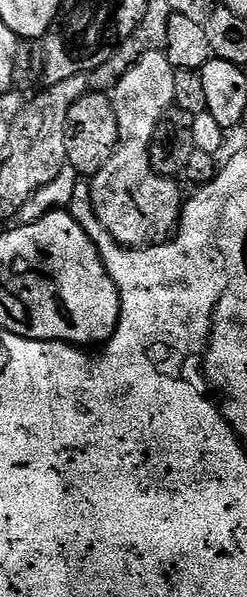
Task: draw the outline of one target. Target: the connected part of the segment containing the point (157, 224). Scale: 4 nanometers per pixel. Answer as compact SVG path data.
M163 51L142 55L110 93L120 138L112 157L106 159L97 173L91 174L90 192L96 217L121 245L143 247L167 241L180 223L182 196L177 182L158 173L152 166L150 155L154 131L164 112L173 108L176 99L176 71Z

